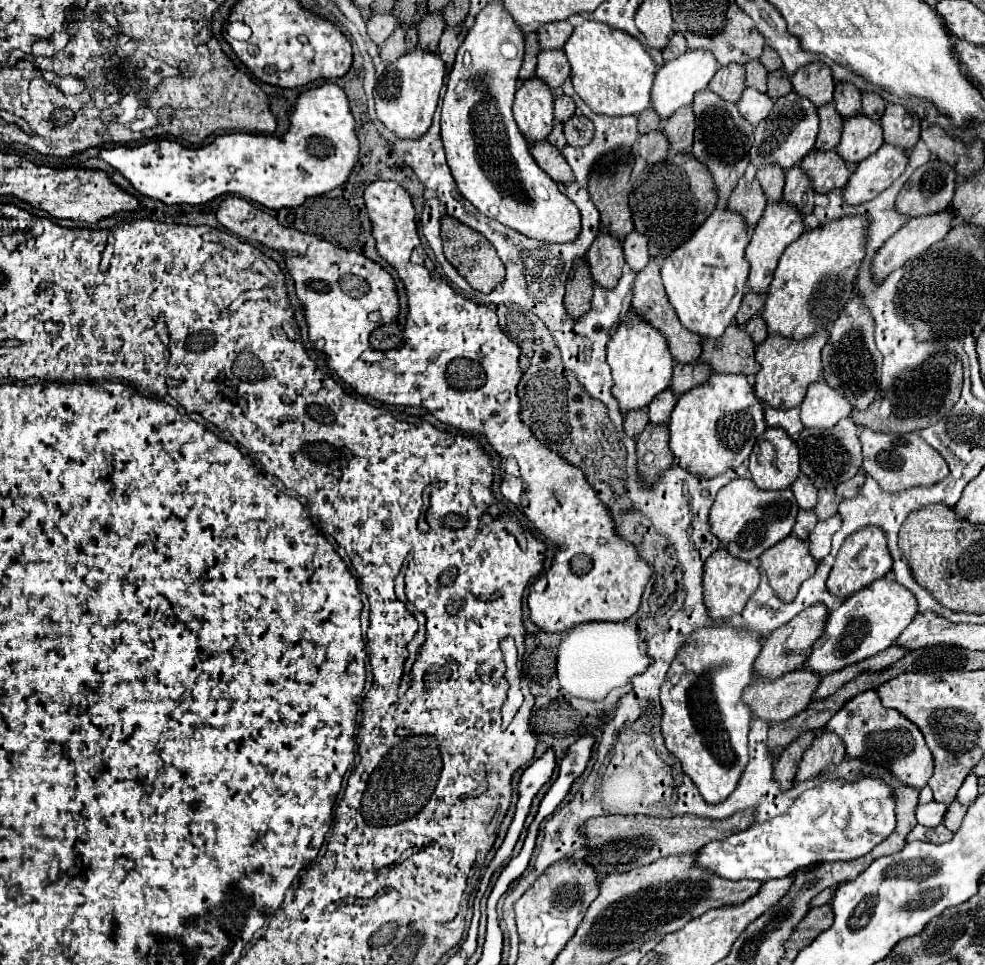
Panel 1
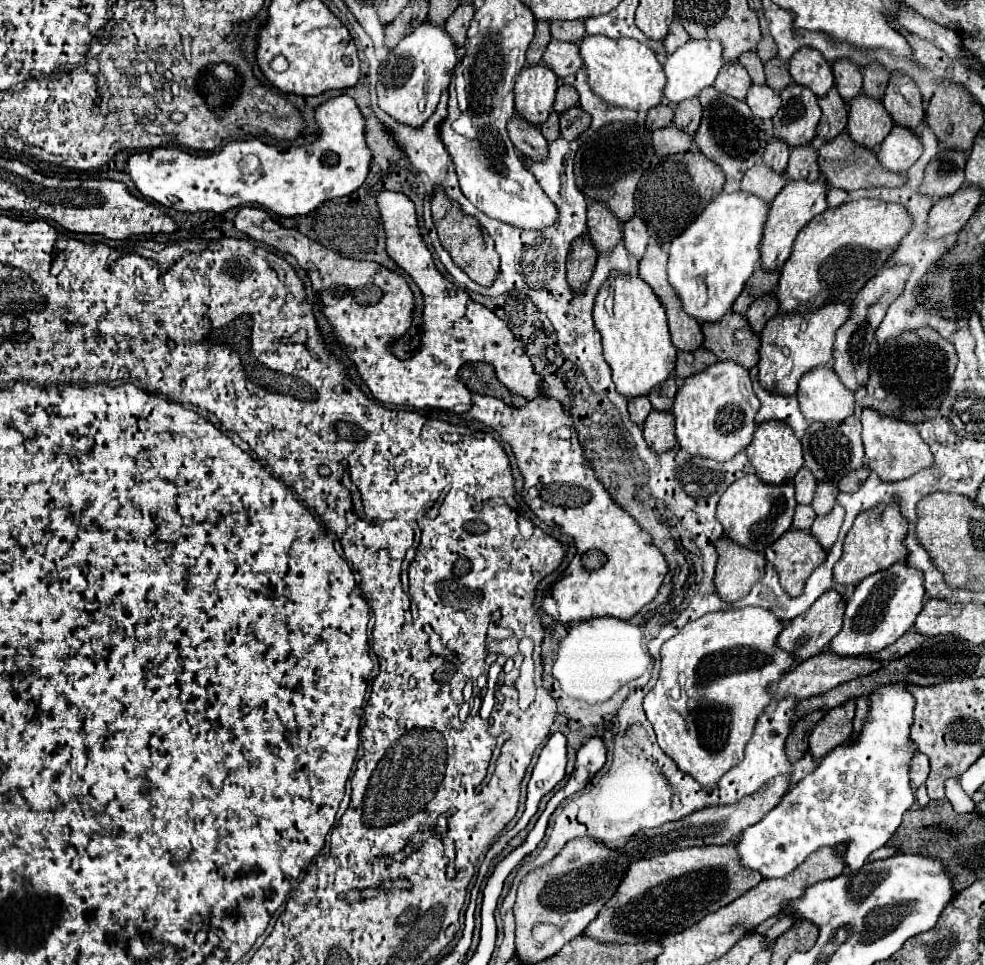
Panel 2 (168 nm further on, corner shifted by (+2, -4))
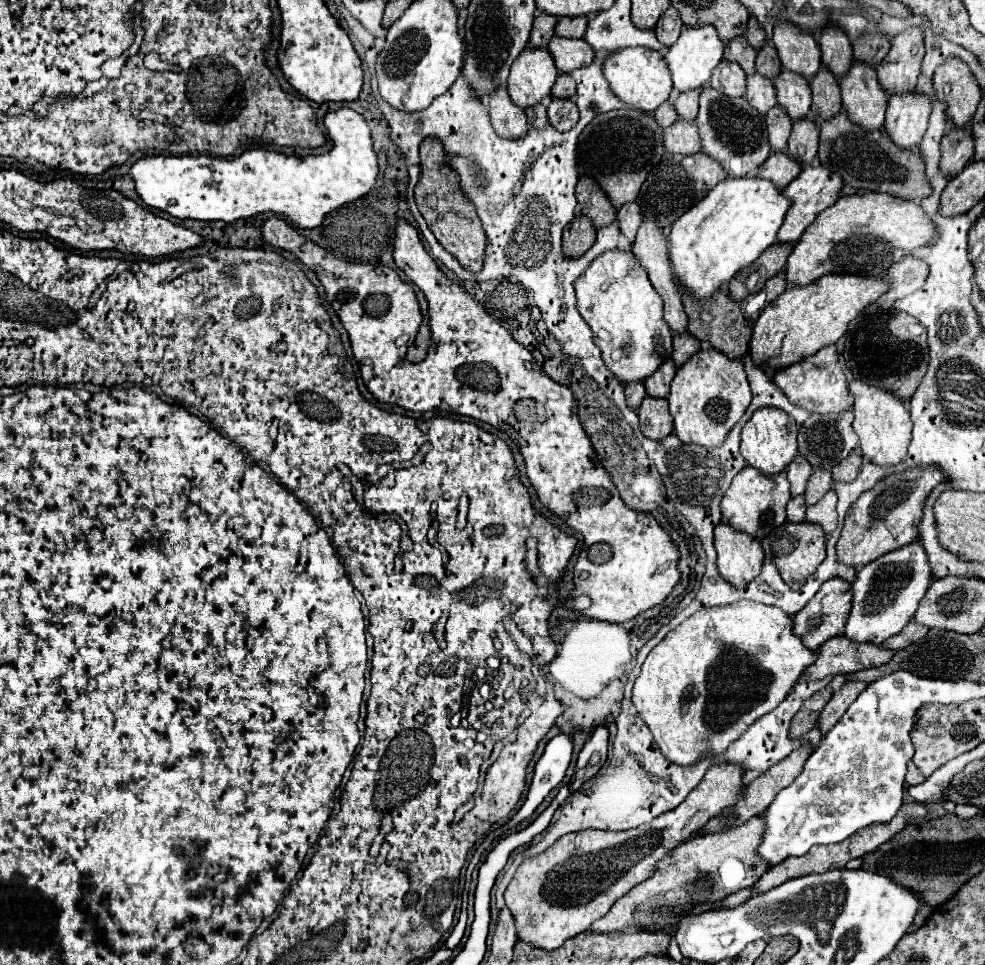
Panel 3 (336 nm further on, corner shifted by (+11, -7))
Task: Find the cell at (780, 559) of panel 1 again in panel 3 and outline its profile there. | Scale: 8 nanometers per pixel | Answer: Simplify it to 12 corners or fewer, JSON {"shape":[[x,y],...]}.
{"shape":[[785,522],[761,540],[793,590],[825,558],[819,524]]}

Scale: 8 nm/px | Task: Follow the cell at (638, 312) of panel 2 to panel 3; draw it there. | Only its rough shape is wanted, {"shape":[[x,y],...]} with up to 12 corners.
{"shape":[[631,252],[575,282],[577,310],[621,384],[671,358],[663,300]]}

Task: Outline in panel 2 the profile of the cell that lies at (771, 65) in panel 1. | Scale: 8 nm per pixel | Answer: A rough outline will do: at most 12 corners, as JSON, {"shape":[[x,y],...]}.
{"shape":[[762,35],[758,57],[768,61],[776,57],[776,45],[770,35]]}

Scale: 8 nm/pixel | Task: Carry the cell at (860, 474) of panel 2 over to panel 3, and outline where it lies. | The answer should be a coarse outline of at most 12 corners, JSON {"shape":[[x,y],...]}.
{"shape":[[853,452],[833,468],[835,482],[853,482],[861,472],[861,454]]}

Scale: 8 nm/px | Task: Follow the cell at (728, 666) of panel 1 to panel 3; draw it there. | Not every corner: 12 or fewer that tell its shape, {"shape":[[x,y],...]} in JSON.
{"shape":[[781,608],[687,618],[631,700],[665,758],[721,756],[815,658]]}

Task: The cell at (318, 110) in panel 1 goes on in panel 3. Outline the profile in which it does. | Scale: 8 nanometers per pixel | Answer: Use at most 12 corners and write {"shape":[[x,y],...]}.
{"shape":[[325,114],[331,150],[237,158],[143,156],[147,206],[235,222],[273,212],[299,228],[365,196],[369,126]]}

